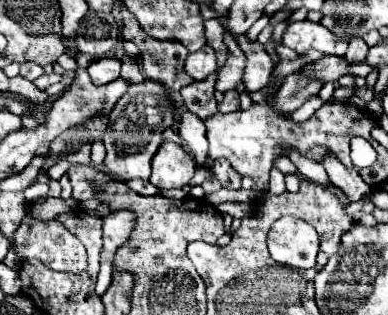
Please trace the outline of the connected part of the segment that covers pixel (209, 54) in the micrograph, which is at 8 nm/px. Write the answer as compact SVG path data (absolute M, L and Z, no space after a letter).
M203 46L199 52L193 52L187 56L185 70L189 76L195 80L205 80L207 76L217 72L217 60L215 60L215 50L209 46Z

